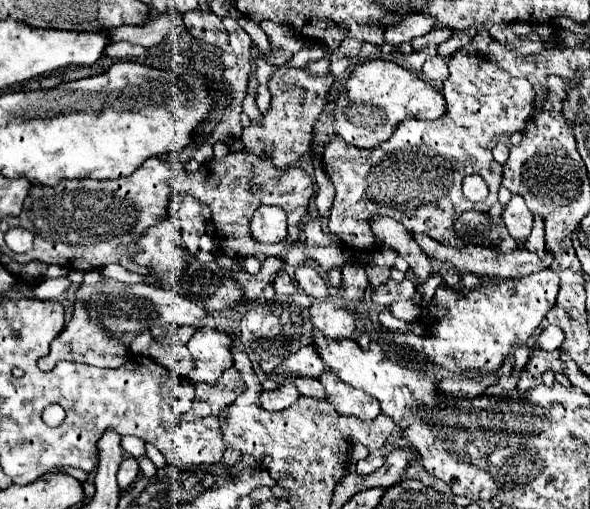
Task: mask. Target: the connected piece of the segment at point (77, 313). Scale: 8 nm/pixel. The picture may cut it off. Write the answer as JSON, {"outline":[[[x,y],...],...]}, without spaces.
{"outline":[[[80,303],[74,305],[74,317],[68,323],[68,327],[52,341],[50,353],[38,361],[38,367],[42,371],[52,371],[58,361],[80,361],[80,363],[90,363],[96,367],[120,367],[124,361],[128,361],[130,351],[128,345],[100,329],[94,321],[88,321],[88,313],[84,313],[84,307]]]}

